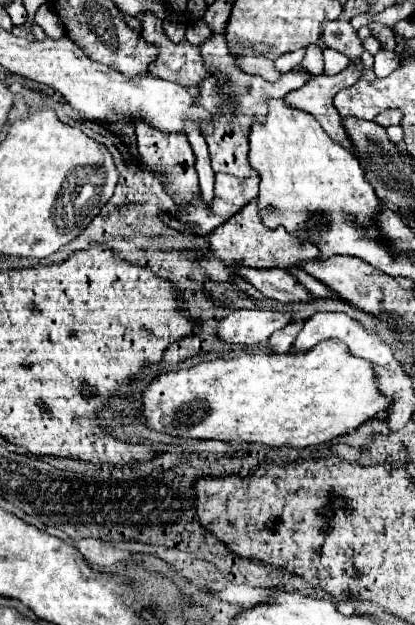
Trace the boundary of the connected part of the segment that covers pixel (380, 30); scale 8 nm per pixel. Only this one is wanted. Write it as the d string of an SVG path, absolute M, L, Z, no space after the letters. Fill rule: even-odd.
M371 24L371 28L379 34L379 40L381 40L381 46L385 50L395 50L395 42L393 42L393 30L387 28L387 26L379 26L379 24Z

